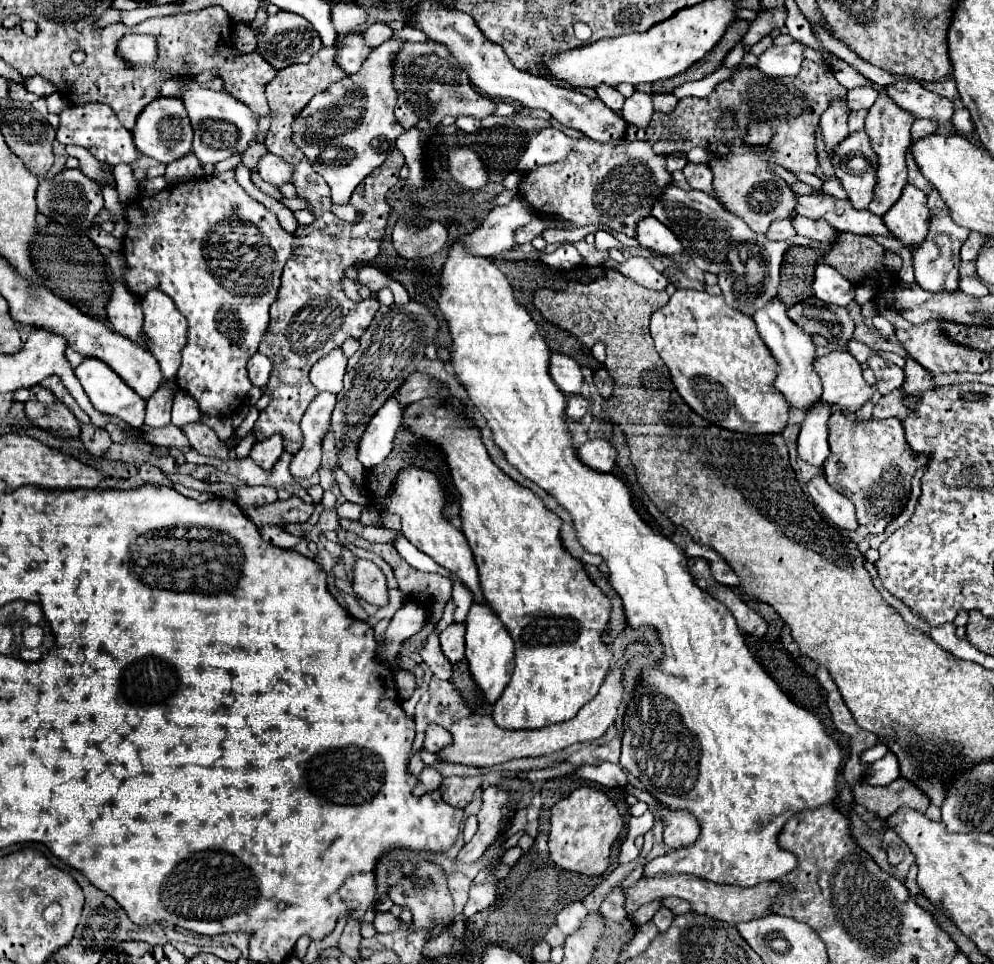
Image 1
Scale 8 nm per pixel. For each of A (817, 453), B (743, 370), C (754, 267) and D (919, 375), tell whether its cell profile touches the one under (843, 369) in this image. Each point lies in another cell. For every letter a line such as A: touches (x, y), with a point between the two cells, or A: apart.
A: touches (825, 402)
B: apart
C: apart
D: apart

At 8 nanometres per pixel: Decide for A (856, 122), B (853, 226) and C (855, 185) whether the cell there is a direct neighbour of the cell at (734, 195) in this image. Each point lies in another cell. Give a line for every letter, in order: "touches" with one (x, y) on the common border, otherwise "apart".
A: apart
B: touches (796, 204)
C: apart

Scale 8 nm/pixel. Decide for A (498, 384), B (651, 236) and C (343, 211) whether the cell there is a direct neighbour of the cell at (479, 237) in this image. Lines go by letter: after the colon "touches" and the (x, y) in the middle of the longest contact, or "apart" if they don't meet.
A: touches (474, 253)
B: apart
C: apart

